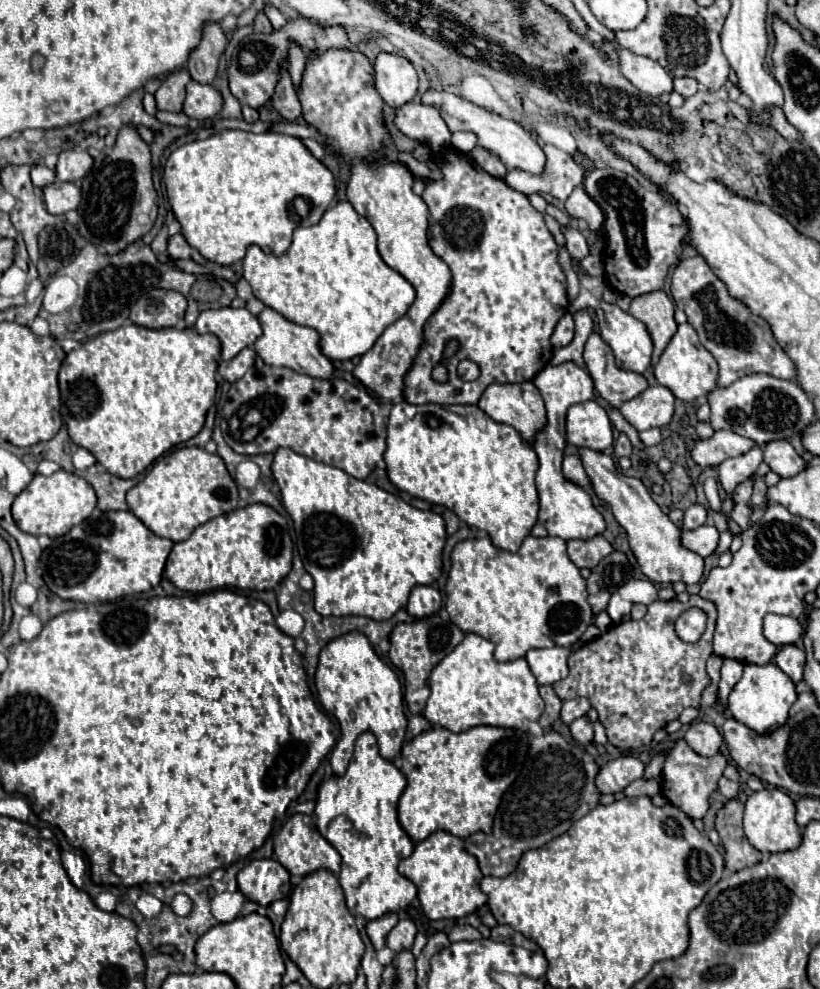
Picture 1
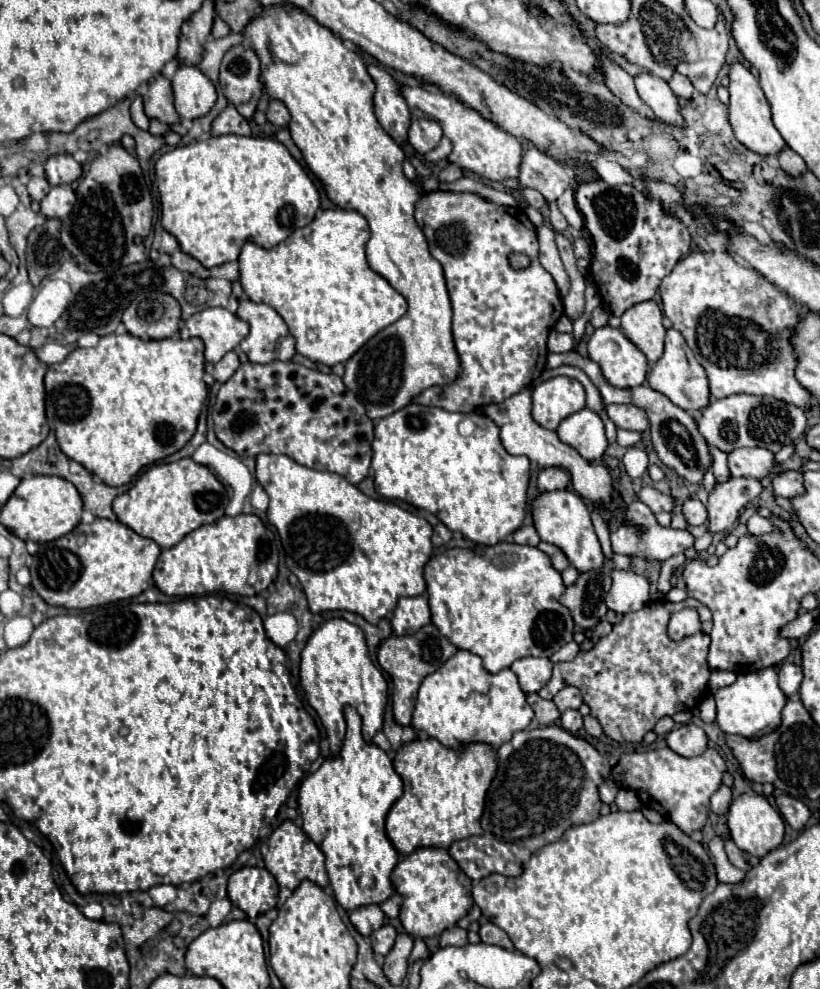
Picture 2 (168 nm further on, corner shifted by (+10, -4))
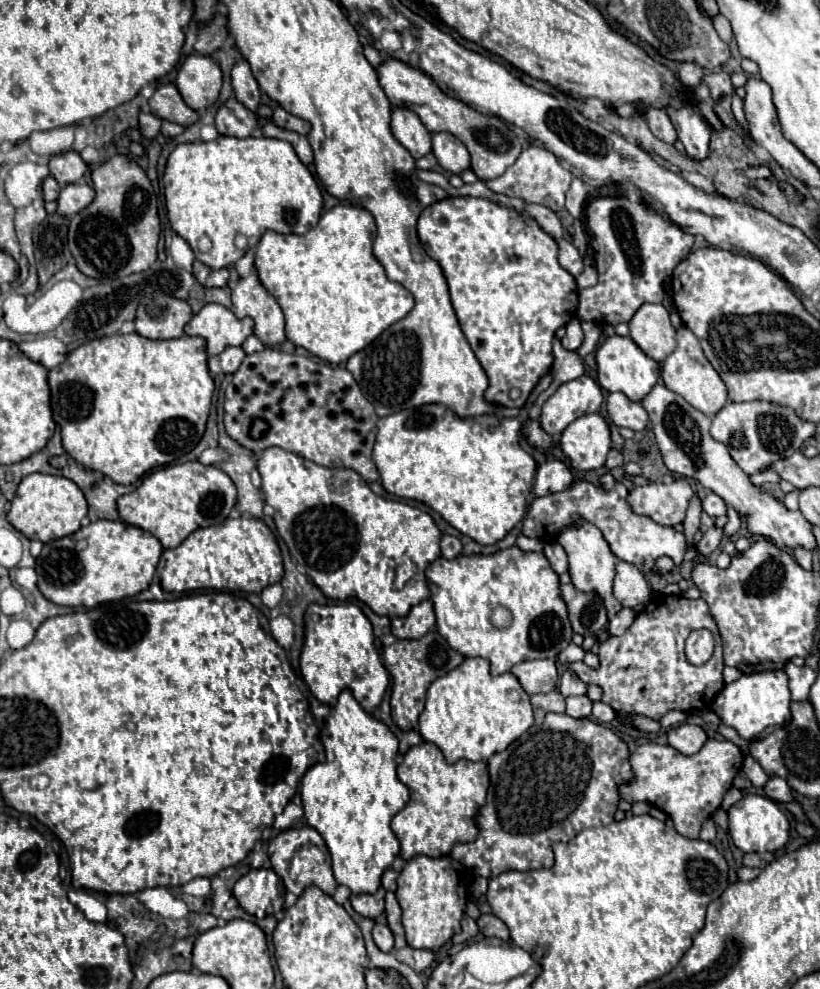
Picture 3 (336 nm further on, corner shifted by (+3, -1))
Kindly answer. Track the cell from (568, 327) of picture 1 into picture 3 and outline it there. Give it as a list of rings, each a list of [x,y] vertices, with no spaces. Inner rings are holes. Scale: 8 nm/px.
[[[571,319],[571,323],[567,323],[567,333],[565,337],[561,339],[561,345],[567,349],[567,351],[577,351],[583,343],[583,329],[581,329],[581,323],[579,319]]]

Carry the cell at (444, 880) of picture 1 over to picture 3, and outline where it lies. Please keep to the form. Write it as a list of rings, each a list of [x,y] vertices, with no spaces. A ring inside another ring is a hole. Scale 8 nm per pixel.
[[[417,855],[409,859],[399,873],[395,895],[403,911],[401,923],[407,945],[437,951],[461,931],[461,917],[467,903],[467,871],[449,855],[439,859]]]

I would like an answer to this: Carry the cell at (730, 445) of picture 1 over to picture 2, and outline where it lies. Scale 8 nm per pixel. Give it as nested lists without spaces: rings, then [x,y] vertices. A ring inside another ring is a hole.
[[[760,446],[736,448],[728,452],[728,468],[732,476],[750,476],[756,480],[780,470],[780,466],[774,464],[774,454]]]

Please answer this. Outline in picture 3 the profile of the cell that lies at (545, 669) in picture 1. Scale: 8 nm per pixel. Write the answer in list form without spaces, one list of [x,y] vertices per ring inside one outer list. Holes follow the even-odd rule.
[[[535,659],[535,661],[523,661],[517,663],[511,673],[517,677],[521,687],[529,693],[549,693],[557,687],[559,673],[555,667],[555,661],[551,659]]]

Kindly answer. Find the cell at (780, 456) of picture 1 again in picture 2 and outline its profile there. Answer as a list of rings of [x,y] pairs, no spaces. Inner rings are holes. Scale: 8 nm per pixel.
[[[782,470],[782,472],[778,472],[778,474],[772,476],[772,486],[774,486],[776,494],[780,494],[784,498],[794,498],[796,494],[800,494],[804,490],[802,472]]]

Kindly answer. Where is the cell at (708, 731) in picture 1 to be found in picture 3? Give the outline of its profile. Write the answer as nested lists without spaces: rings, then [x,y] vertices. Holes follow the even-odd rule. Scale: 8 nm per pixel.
[[[683,723],[677,729],[675,727],[669,729],[667,739],[669,739],[669,745],[675,747],[679,753],[695,755],[703,747],[703,743],[707,741],[707,735],[699,725]]]

